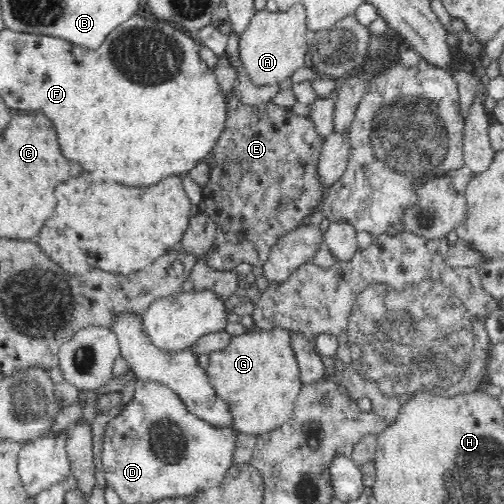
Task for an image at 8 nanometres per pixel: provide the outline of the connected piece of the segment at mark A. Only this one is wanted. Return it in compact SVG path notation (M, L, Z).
M294 2L285 10L269 12L266 9L256 11L248 32L239 40L239 51L246 72L254 84L276 85L289 79L296 70L309 63L309 44L307 10L301 2Z

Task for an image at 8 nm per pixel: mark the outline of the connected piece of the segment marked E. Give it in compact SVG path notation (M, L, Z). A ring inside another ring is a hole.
M219 56L219 61L213 71L220 88L226 92L228 107L225 129L216 141L212 152L204 158L211 168L211 178L208 182L210 188L207 185L206 188L203 188L201 207L215 222L217 249L209 254L207 264L211 264L218 271L228 271L234 269L241 262L263 265L276 241L298 225L305 224L308 216L320 207L320 202L326 192L326 184L319 168L319 156L325 137L317 131L309 116L294 115L289 113L286 108L274 106L272 102L262 106L238 103L238 99L229 94L230 86L234 84L236 75L234 75L232 67L228 65L226 57ZM282 196L291 197L291 206L284 207L282 211L274 211L273 202ZM248 224L255 228L255 235L252 235L251 239L243 246L232 246L232 236L236 234L236 230L248 228Z

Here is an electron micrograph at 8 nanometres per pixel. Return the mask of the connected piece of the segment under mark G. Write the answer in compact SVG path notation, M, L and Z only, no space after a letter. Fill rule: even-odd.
M280 327L247 331L232 336L223 349L208 355L206 371L212 387L229 407L239 433L256 436L278 433L292 419L295 401L303 388L291 333Z

